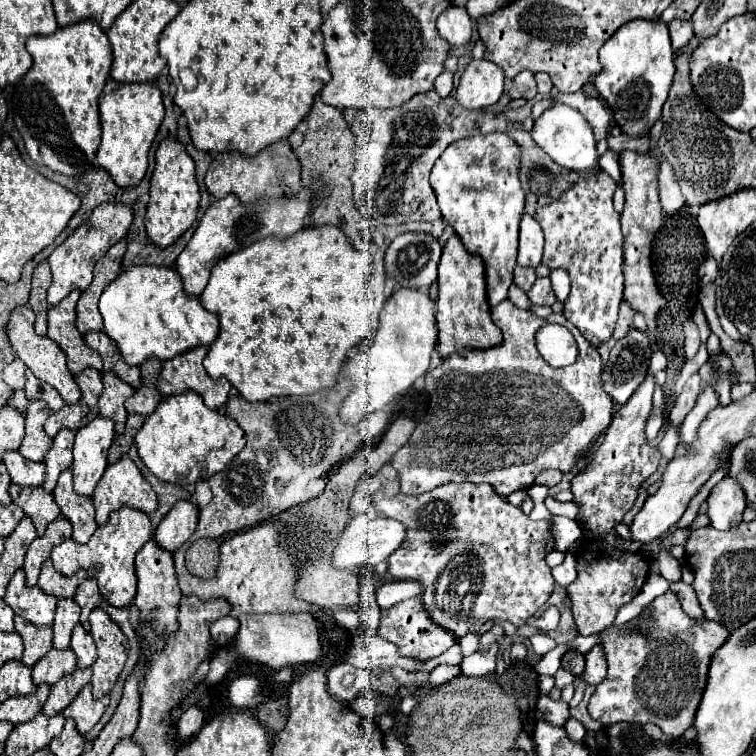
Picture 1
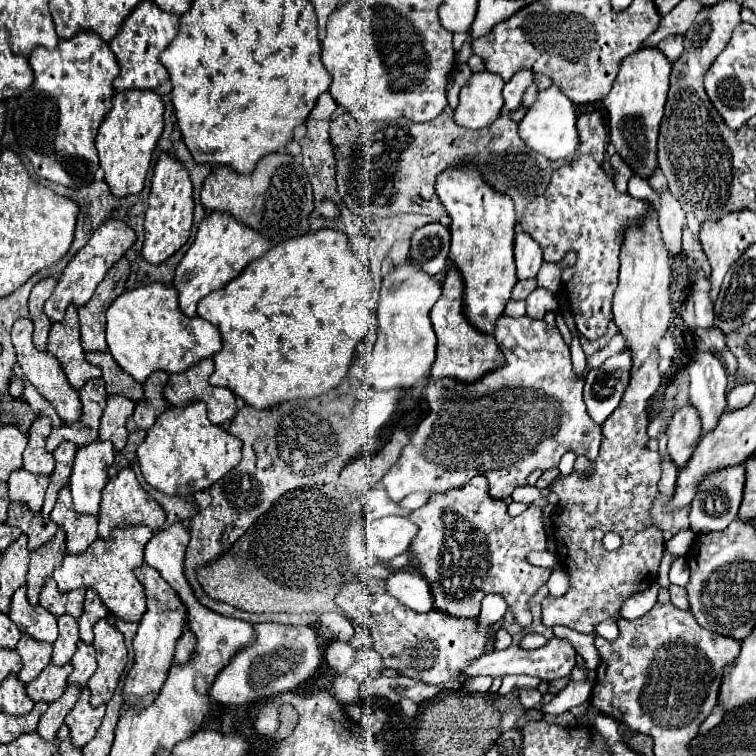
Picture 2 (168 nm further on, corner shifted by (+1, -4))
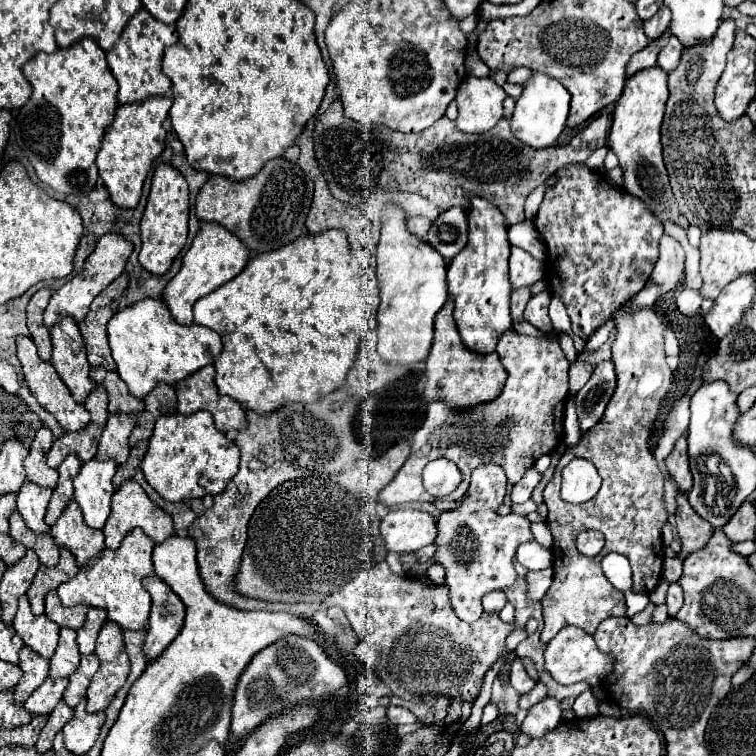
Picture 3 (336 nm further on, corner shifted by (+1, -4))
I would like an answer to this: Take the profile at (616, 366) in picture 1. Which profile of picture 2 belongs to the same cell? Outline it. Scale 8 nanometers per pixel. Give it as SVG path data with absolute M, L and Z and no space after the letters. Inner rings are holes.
M628 349L606 359L598 369L588 373L584 385L584 401L590 417L598 425L602 425L620 405L620 399L630 383L630 373L632 353Z

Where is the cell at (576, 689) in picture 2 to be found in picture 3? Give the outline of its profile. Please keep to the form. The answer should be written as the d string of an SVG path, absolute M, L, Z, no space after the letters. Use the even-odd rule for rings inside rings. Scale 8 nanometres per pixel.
M546 697L544 701L536 703L528 711L524 723L520 725L520 733L528 735L532 739L542 737L542 735L546 735L548 731L554 731L560 725L560 715L562 715L560 701Z

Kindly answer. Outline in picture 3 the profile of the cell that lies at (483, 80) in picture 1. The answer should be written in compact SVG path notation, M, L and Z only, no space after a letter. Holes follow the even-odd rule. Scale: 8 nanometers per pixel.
M468 77L458 87L456 95L460 111L456 127L464 133L486 133L502 119L504 99L506 99L504 89L496 85L490 77L484 79Z

